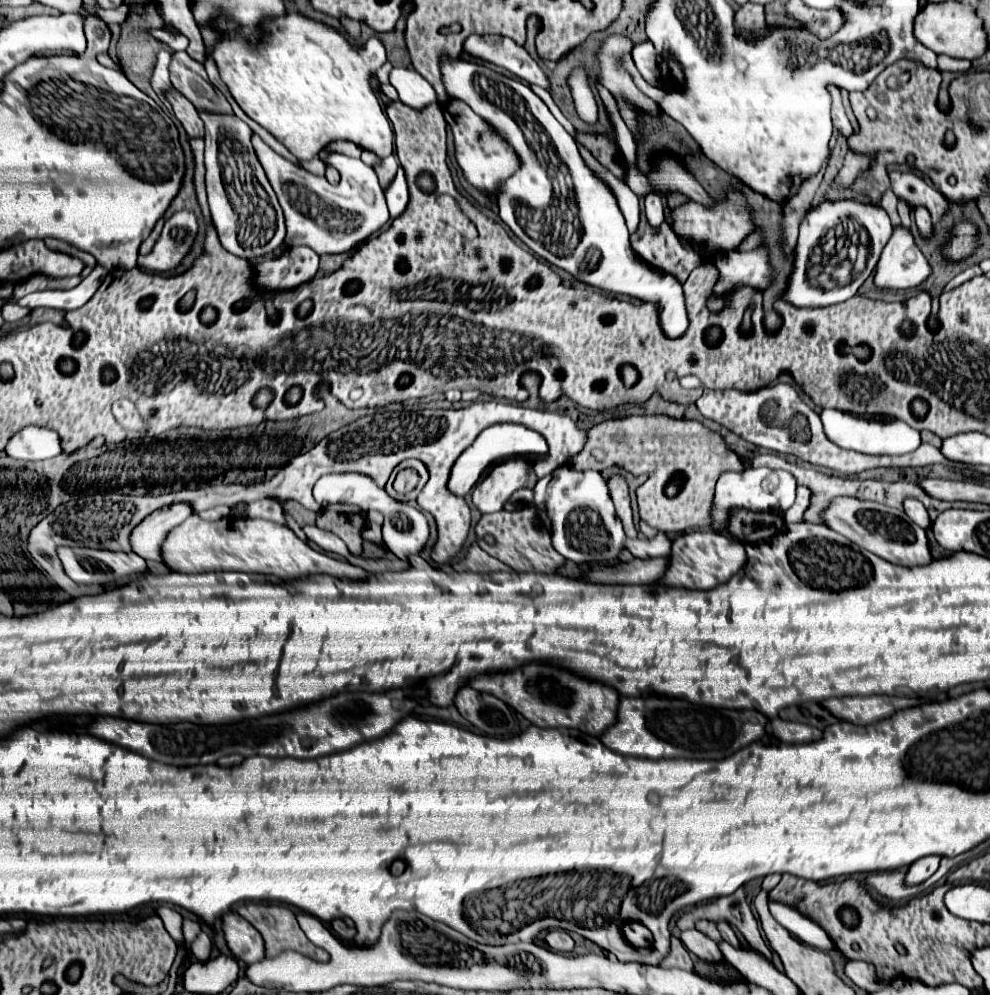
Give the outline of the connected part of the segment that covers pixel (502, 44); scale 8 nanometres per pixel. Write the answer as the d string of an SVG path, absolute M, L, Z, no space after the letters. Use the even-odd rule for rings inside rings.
M473 34L465 40L465 52L483 58L487 62L493 62L495 66L507 68L515 76L527 80L529 84L537 84L551 92L551 84L547 74L541 70L541 66L527 54L527 50L519 44L515 44L511 38L505 36L479 36Z

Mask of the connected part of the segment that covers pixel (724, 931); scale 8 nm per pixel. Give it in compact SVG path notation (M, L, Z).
M717 920L717 930L721 932L721 938L733 946L739 946L739 940L735 936L735 932L731 930L731 926L725 922L725 920Z

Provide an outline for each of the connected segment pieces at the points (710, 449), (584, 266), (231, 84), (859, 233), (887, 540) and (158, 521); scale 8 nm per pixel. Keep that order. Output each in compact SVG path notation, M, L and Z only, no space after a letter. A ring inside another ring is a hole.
M629 416L597 424L587 434L589 440L585 444L585 450L571 460L571 466L593 470L597 468L599 472L611 466L625 466L625 470L635 476L645 472L649 478L637 488L641 520L671 536L685 530L709 528L711 498L719 474L728 470L741 472L745 469L744 461L725 446L719 434L709 432L705 426L691 420L673 420L669 416ZM595 448L601 448L605 452L603 460L597 460L593 456ZM677 474L681 474L683 484L677 496L669 498L665 494L665 488Z
M445 56L441 74L447 96L467 102L493 124L523 162L521 170L501 186L499 194L499 218L511 232L537 256L589 286L657 302L665 334L669 338L681 336L689 324L681 282L663 270L647 266L633 252L615 196L585 166L575 140L553 118L543 100L523 82L463 58Z
M301 12L263 18L259 22L261 38L257 42L251 42L241 32L237 32L239 24L227 14L219 14L205 26L217 32L213 48L205 50L205 54L215 60L219 76L229 88L235 102L251 120L277 136L277 140L283 142L293 156L297 156L299 160L311 160L325 144L335 140L349 140L363 150L375 152L381 158L393 154L391 124L383 114L375 90L371 88L371 78L387 62L385 46L379 38L373 36L363 46L353 46L347 54L343 54L343 36L333 26L313 20Z
M825 200L819 206L811 206L799 224L799 236L794 247L795 272L791 274L789 290L783 294L783 300L801 308L823 308L849 300L873 272L891 232L893 224L887 212L875 204L861 204L857 200Z
M837 496L829 502L829 506L819 514L823 524L837 534L849 538L859 548L865 548L891 564L899 566L921 566L931 562L929 554L929 542L925 536L925 530L921 530L903 510L871 502L871 500L859 500L849 496Z
M177 502L171 506L165 506L161 510L155 510L133 530L131 534L131 546L135 554L139 554L145 560L161 560L161 542L167 538L167 534L179 526L187 516L193 514L193 508L187 502Z

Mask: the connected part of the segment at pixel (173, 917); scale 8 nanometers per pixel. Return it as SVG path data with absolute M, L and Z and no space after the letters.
M161 906L161 908L157 908L157 914L159 914L159 918L163 920L163 924L165 924L165 928L167 928L167 932L171 934L171 938L175 938L175 942L178 945L184 944L184 937L181 936L181 914L177 914L173 908L169 908L169 906Z

